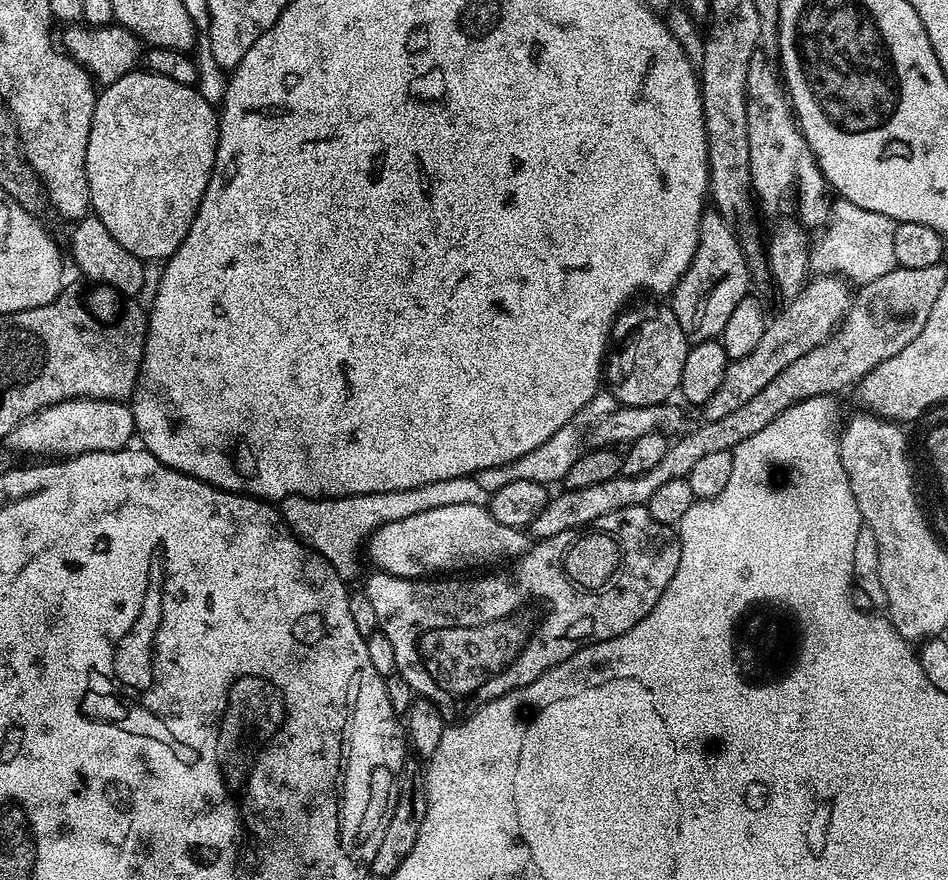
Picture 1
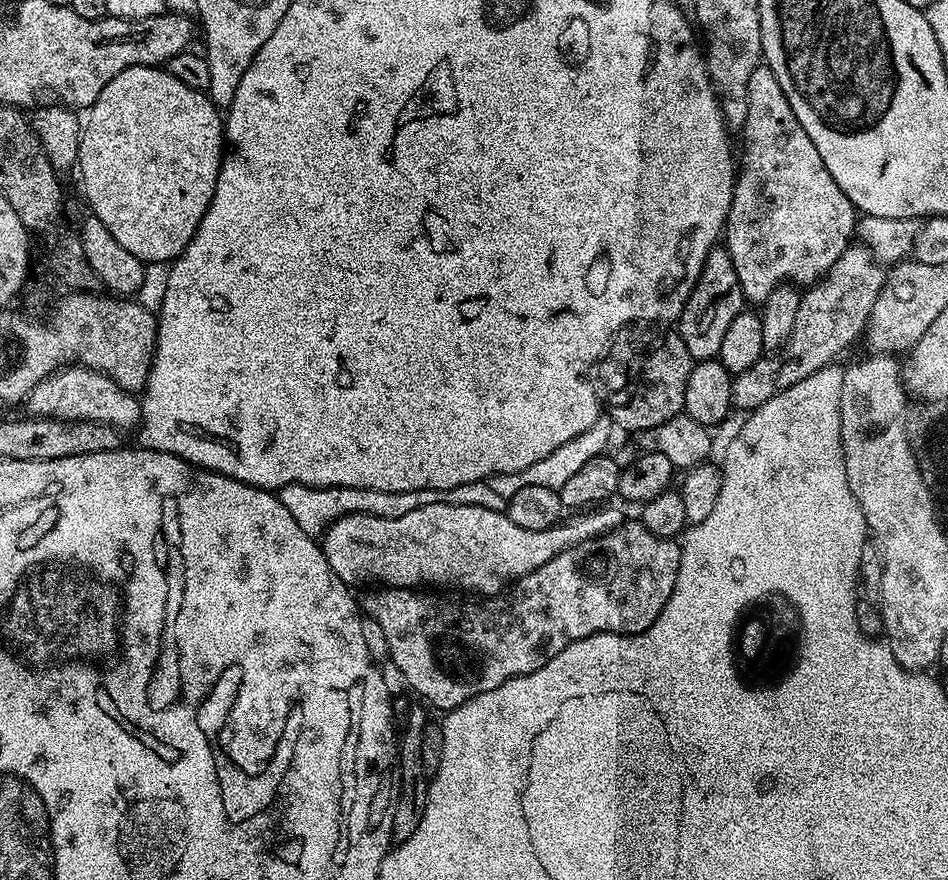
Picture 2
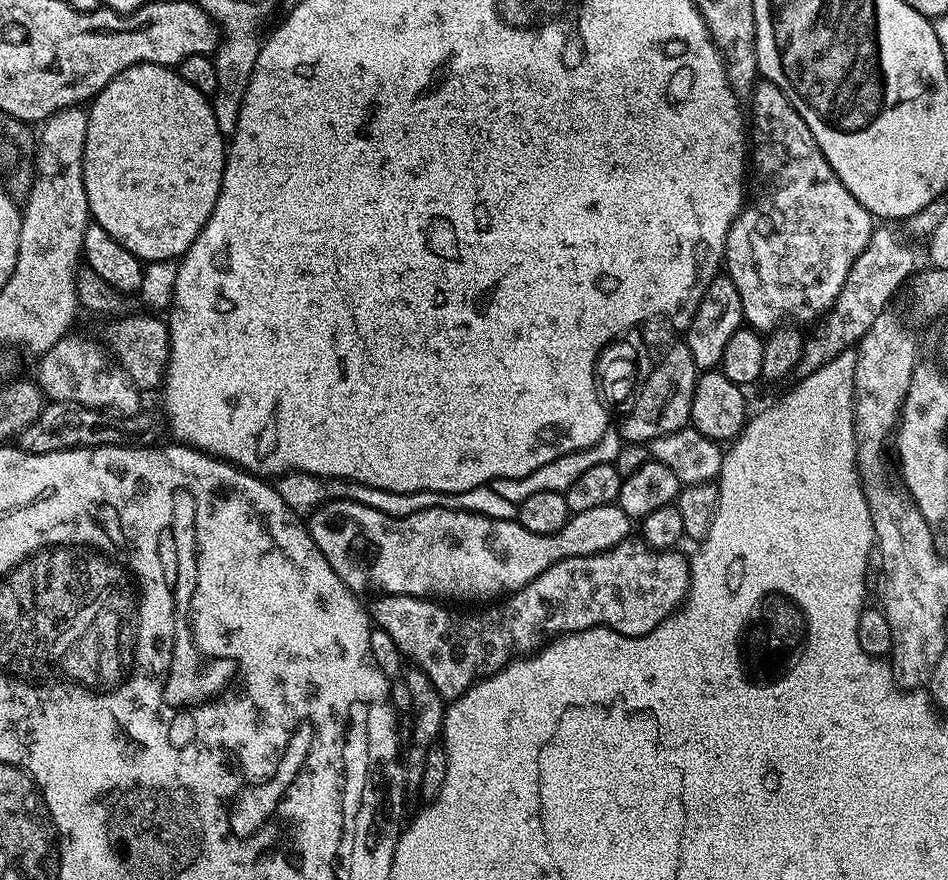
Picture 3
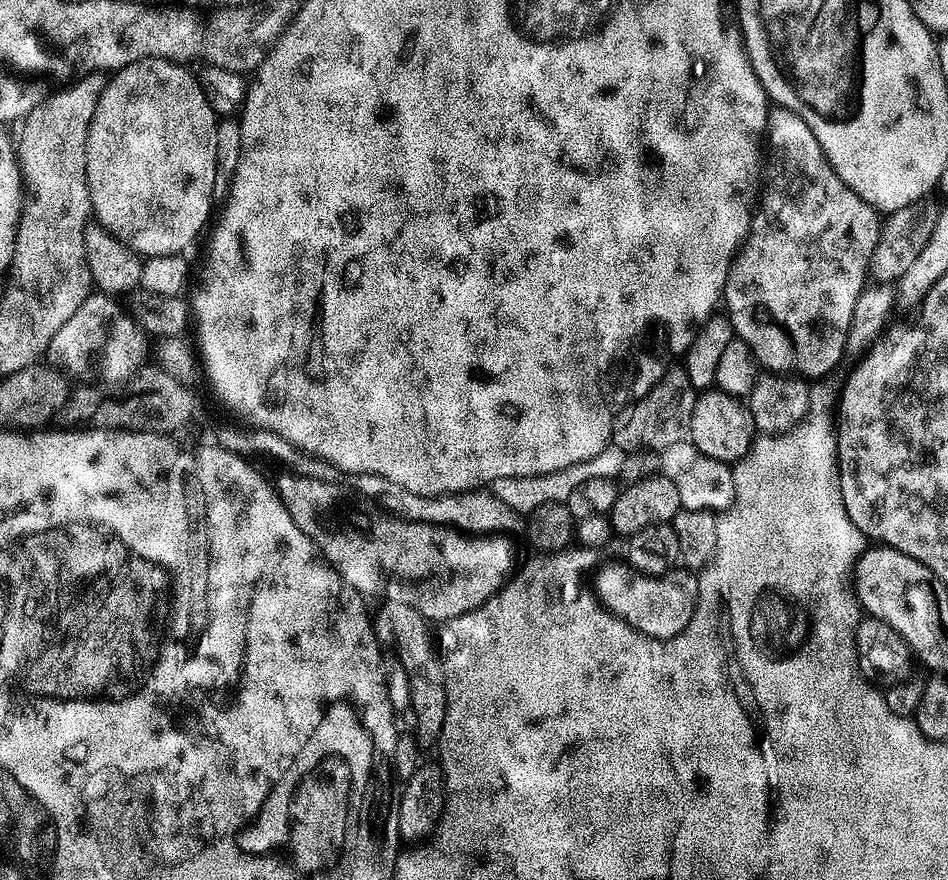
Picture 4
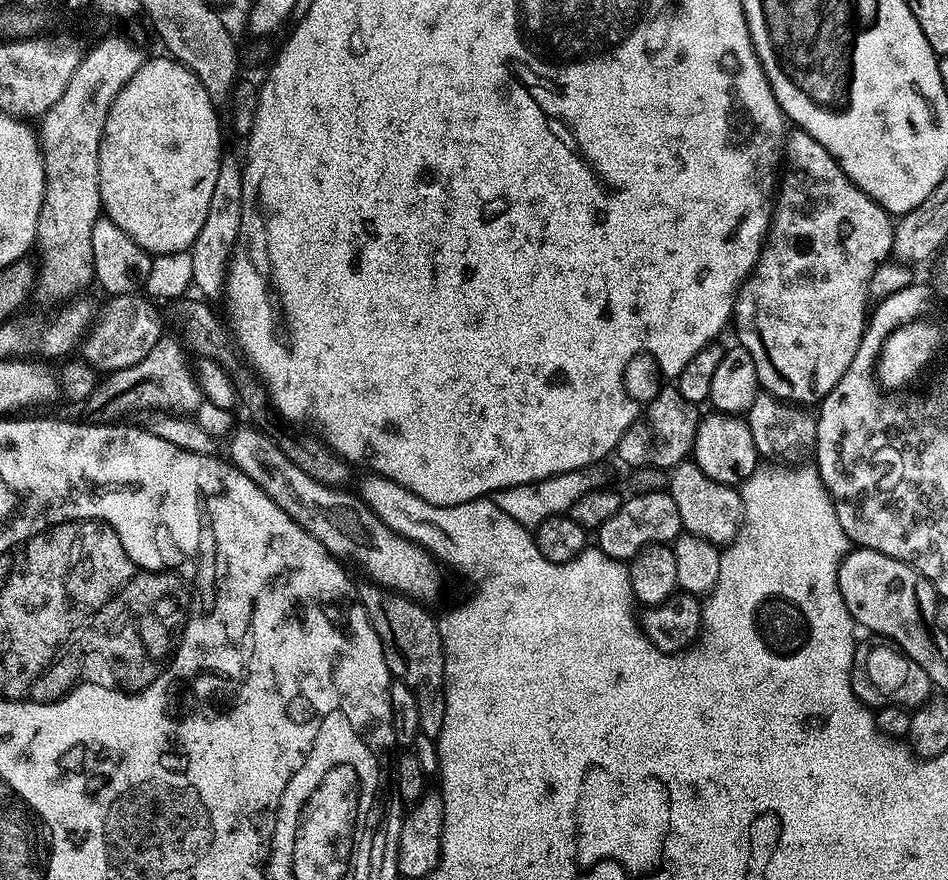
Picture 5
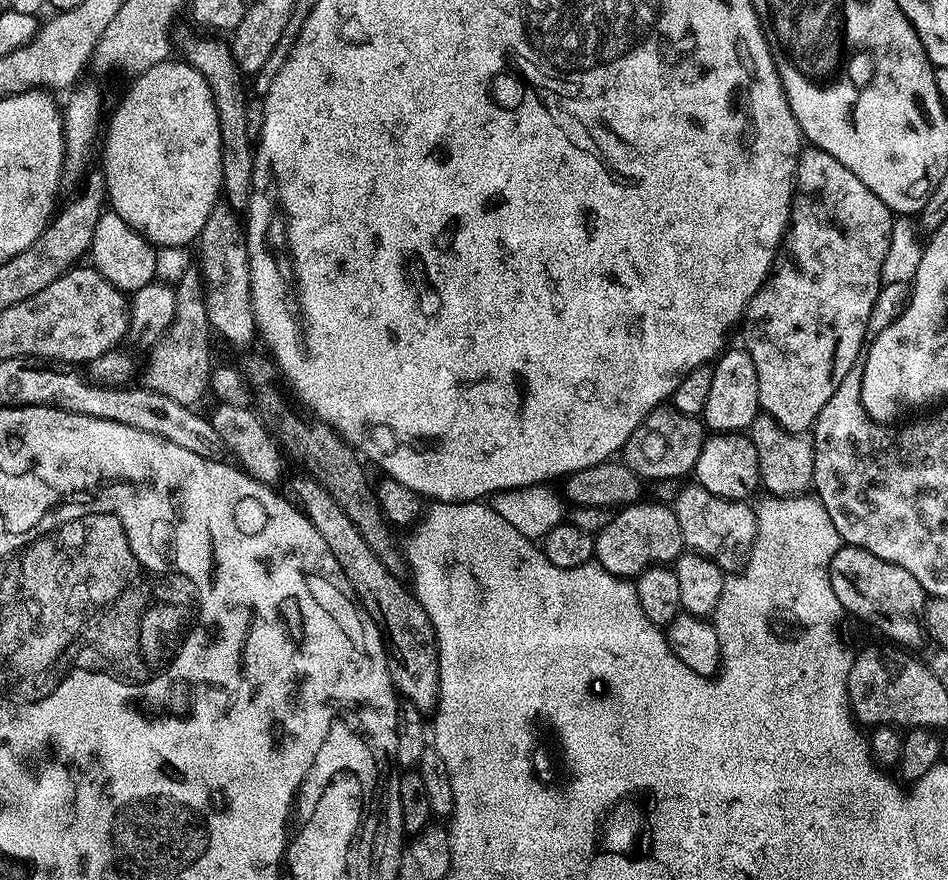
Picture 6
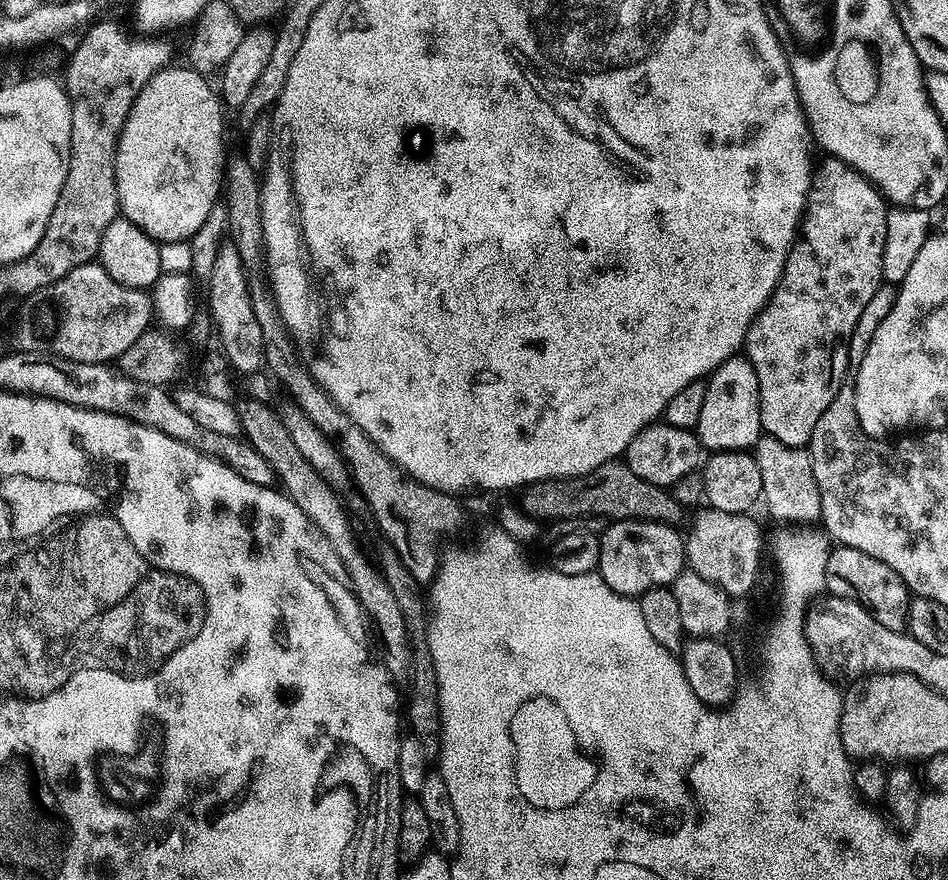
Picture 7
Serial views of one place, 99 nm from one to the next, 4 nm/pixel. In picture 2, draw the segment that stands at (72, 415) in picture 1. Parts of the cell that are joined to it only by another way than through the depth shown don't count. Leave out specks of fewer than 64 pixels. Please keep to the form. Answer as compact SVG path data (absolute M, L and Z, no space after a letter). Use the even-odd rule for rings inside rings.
M61 366L52 375L38 382L27 398L29 417L48 417L64 421L92 421L107 424L117 430L132 428L141 423L140 400L122 390L109 376L83 366Z

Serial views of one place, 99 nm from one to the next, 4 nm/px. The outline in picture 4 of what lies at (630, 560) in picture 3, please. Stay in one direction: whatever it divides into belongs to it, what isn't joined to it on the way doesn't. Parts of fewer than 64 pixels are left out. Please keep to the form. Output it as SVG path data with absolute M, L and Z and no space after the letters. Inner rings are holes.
M627 562L621 564L601 563L595 569L595 599L623 624L629 624L635 632L653 636L659 640L674 638L694 618L698 602L697 573L676 566L660 576L650 576L633 568Z

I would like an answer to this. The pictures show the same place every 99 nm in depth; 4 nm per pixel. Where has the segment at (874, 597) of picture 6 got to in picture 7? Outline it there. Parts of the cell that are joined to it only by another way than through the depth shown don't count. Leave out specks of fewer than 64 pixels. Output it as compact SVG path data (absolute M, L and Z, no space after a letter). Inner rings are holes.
M836 546L828 553L826 570L824 571L824 587L833 597L850 600L861 604L872 613L872 617L886 630L901 631L905 627L908 615L910 593L902 582L902 578L886 562L878 562L878 558L870 558L870 554L862 554L862 550L854 550Z

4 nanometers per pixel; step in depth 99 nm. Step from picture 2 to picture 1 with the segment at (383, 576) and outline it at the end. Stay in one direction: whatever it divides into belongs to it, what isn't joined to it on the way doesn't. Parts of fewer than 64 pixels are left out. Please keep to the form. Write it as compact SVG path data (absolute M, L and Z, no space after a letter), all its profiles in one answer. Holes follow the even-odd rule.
M485 505L438 506L434 510L422 510L422 514L410 514L410 518L398 518L398 522L386 522L374 530L366 541L366 556L376 563L377 569L392 576L418 580L432 578L437 574L460 574L463 568L476 568L479 564L496 564L499 560L511 561L517 556L523 556L530 547L529 537L524 535L519 528L502 526L498 518L489 514Z

